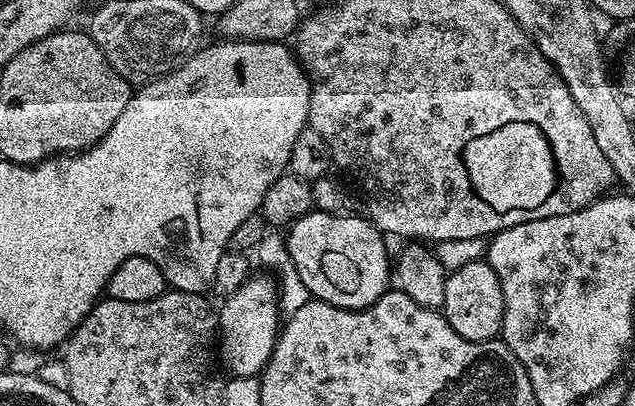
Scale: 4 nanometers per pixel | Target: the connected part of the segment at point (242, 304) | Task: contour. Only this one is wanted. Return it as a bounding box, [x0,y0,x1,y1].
[218,275,280,377]

